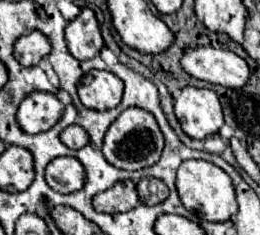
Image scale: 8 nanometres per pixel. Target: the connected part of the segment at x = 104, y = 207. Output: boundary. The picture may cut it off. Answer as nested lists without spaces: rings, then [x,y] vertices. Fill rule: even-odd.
[[[121,181],[113,185],[111,189],[97,193],[93,197],[93,207],[101,213],[119,213],[119,211],[129,211],[139,203],[137,187],[133,181]]]

